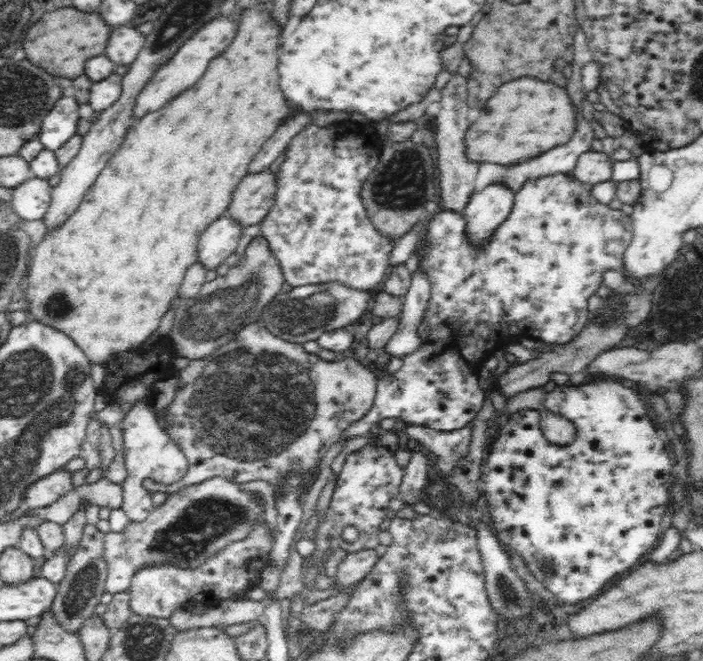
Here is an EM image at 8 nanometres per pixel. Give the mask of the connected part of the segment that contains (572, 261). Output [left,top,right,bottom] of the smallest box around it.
[345,172,633,441]

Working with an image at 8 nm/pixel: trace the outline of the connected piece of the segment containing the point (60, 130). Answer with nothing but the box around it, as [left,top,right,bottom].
[36,96,80,151]

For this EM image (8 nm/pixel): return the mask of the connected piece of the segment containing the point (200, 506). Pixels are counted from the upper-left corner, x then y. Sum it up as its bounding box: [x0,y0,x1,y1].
[106,474,265,595]

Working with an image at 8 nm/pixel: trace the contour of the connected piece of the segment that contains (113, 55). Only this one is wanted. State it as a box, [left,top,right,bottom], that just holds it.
[105,26,146,66]

